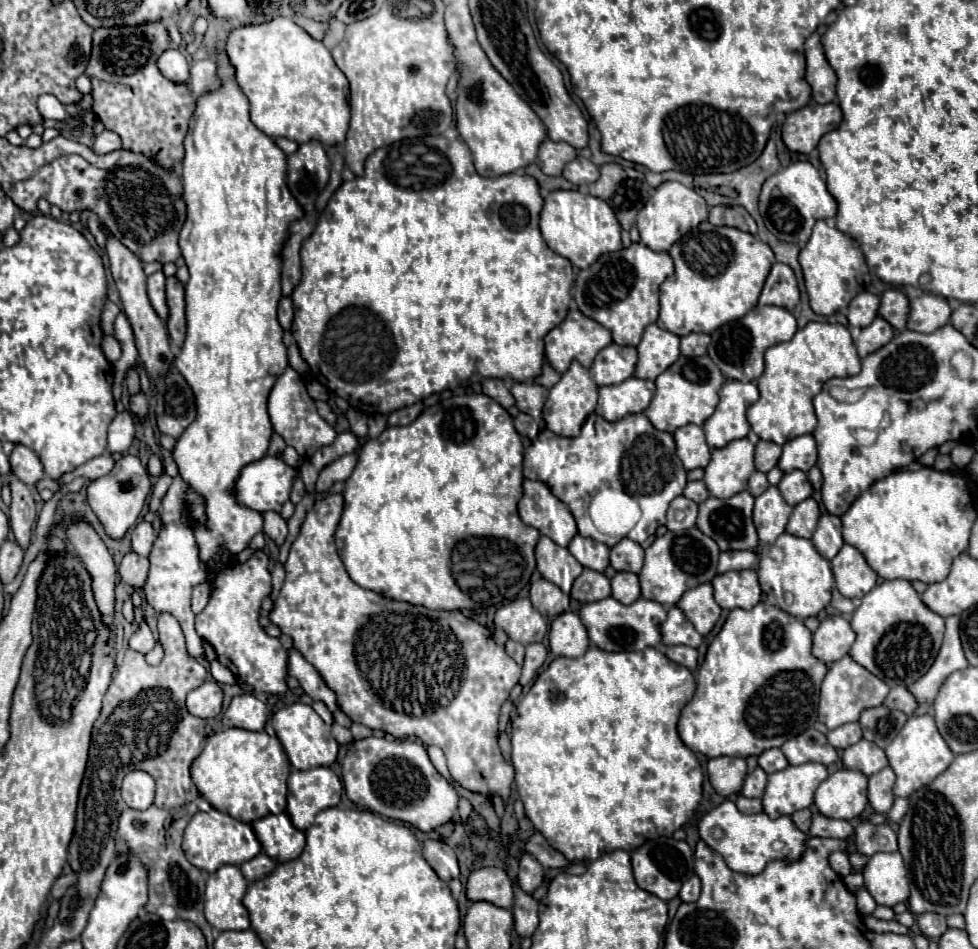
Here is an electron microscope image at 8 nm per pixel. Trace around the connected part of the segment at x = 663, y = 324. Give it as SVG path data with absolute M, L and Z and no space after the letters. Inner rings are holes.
M709 222L699 224L689 236L677 240L671 250L675 272L659 288L659 320L657 326L677 336L691 332L711 334L715 328L745 316L757 306L759 292L775 262L771 248L755 236L737 228L715 228Z

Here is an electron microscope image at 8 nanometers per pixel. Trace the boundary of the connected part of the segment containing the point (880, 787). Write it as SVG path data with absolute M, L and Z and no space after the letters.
M887 766L881 772L869 776L869 804L873 806L875 812L885 814L889 812L895 796L893 796L893 784L895 784L895 774Z

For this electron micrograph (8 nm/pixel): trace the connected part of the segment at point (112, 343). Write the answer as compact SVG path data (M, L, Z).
M105 336L103 344L101 344L103 354L111 362L116 362L121 357L121 347L119 342L113 336Z

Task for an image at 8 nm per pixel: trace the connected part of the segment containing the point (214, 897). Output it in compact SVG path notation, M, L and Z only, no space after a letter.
M223 866L207 880L205 918L217 930L247 930L249 912L243 906L247 880L237 866Z

